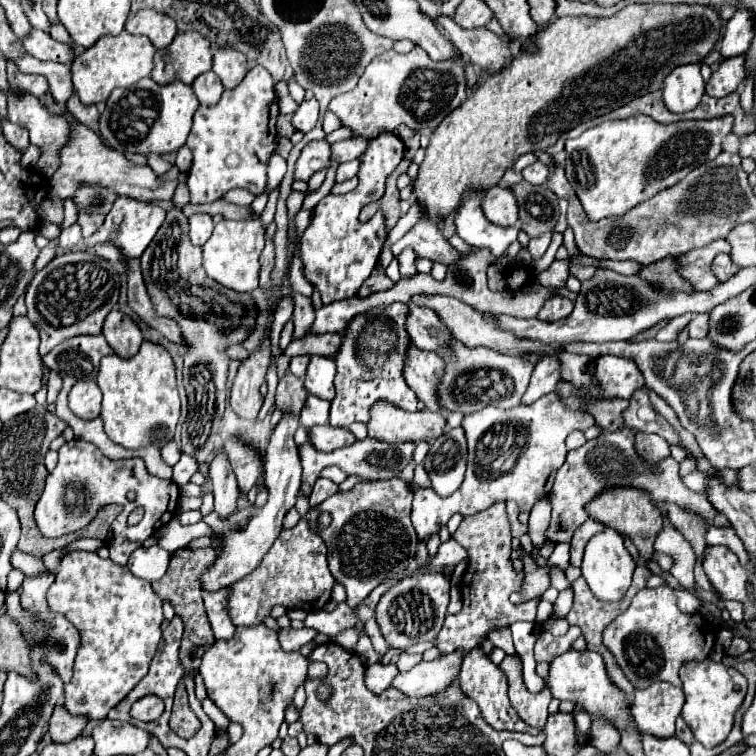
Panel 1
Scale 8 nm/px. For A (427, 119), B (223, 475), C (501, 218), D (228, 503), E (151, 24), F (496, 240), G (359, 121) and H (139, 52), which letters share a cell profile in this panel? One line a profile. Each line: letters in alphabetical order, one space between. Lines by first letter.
A G
B D
C
E
F
H

